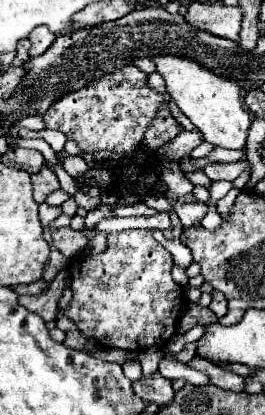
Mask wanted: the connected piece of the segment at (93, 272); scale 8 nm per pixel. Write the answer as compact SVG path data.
M128 229L124 232L114 232L108 236L108 246L104 252L90 254L80 252L76 258L70 258L70 290L72 300L64 310L66 318L76 324L76 328L86 336L94 338L106 348L122 348L122 350L137 351L150 348L154 344L166 344L174 334L178 320L184 310L182 286L178 286L172 278L172 254L154 240L148 229Z

